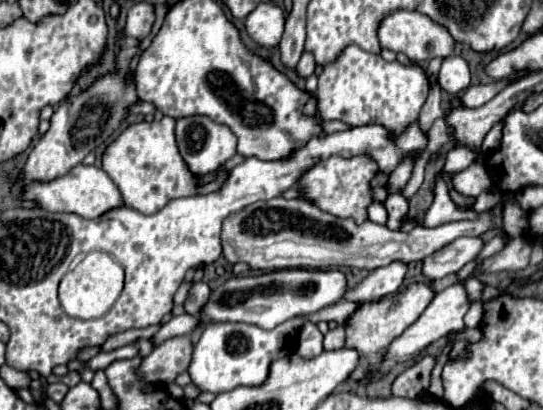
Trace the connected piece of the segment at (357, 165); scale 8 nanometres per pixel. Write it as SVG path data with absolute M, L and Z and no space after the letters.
M329 157L327 161L319 161L315 169L307 169L295 187L301 191L305 201L317 205L321 211L343 219L351 217L355 223L363 223L367 221L367 209L373 201L371 181L377 173L379 169L375 169L375 161L367 161L367 157Z

